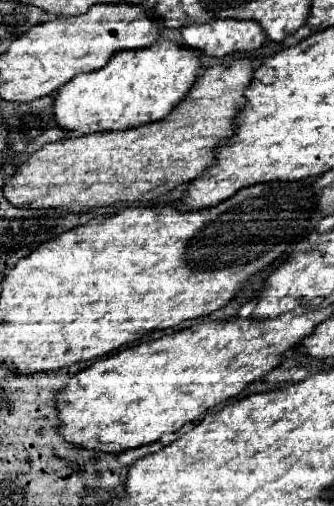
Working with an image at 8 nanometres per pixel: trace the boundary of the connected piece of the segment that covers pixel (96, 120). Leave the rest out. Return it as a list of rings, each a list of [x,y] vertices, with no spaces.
[[[157,40],[143,50],[121,50],[111,56],[107,66],[95,72],[77,74],[55,98],[55,118],[65,130],[79,134],[127,130],[147,122],[163,120],[191,92],[199,68],[199,50],[179,46],[171,40]]]

